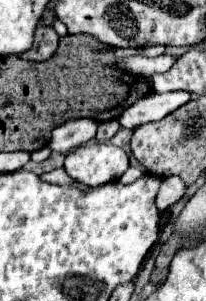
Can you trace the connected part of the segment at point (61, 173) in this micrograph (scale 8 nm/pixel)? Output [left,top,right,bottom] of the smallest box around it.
[41,169,89,191]

